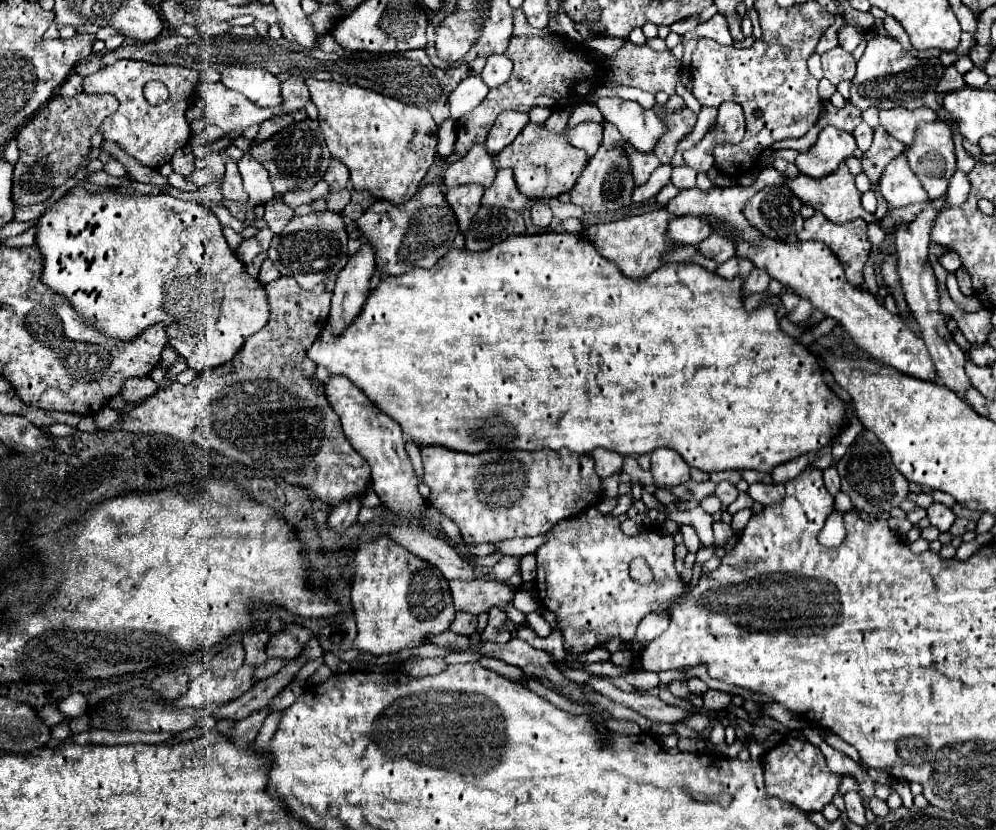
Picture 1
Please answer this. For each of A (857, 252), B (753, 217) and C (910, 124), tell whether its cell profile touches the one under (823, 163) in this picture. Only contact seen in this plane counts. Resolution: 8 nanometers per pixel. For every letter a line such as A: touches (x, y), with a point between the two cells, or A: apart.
A: apart
B: apart
C: apart

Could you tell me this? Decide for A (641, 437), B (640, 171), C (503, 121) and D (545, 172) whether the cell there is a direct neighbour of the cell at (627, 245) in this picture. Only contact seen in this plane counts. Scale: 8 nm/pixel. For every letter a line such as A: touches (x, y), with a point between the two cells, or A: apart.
A: touches (614, 263)
B: apart
C: apart
D: apart

